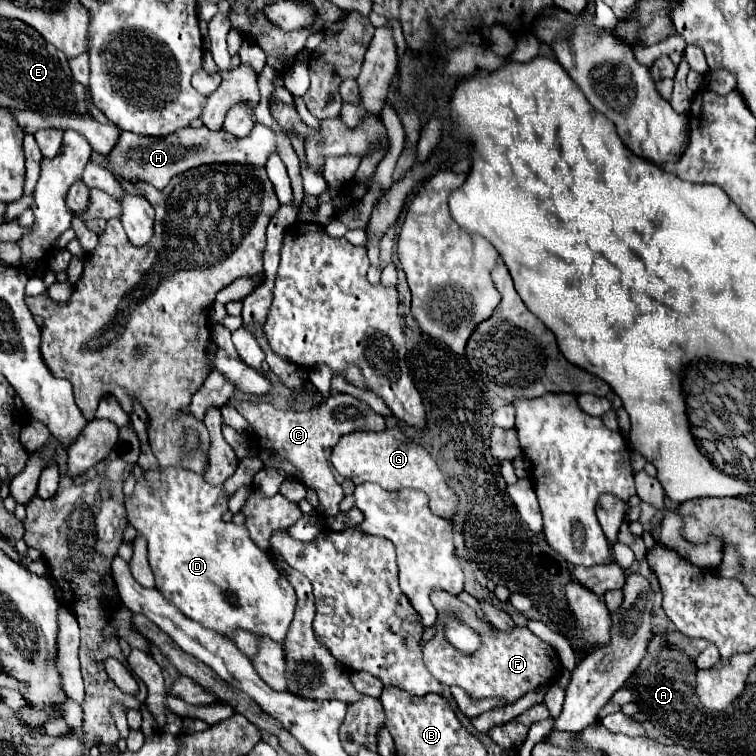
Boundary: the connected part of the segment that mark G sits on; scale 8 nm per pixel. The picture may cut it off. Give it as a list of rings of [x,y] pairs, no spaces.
[[[386,428],[382,432],[352,432],[348,436],[342,436],[332,450],[330,462],[340,476],[352,480],[354,484],[374,482],[384,490],[422,490],[428,494],[430,510],[436,516],[446,520],[452,520],[456,516],[456,492],[448,486],[448,480],[438,468],[438,462],[424,446],[412,442],[398,428]]]

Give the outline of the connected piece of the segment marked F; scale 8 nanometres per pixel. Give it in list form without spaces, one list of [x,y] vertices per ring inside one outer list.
[[[432,590],[432,604],[438,610],[438,616],[444,616],[446,612],[454,612],[462,618],[468,626],[472,626],[482,636],[482,646],[472,654],[466,656],[458,652],[438,630],[438,634],[426,642],[424,646],[424,664],[432,672],[432,676],[442,684],[458,684],[464,688],[472,698],[504,698],[506,702],[516,702],[526,692],[534,690],[536,686],[550,682],[560,672],[560,662],[554,652],[554,648],[546,642],[542,642],[538,636],[534,636],[528,628],[516,626],[510,632],[492,632],[484,622],[476,618],[476,614],[462,604],[456,596],[444,594],[444,590]]]

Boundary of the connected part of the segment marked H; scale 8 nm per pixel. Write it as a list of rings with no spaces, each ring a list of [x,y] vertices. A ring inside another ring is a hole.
[[[256,124],[254,130],[246,138],[236,138],[226,130],[208,130],[202,128],[184,128],[176,130],[164,138],[144,138],[132,132],[122,132],[120,142],[108,154],[112,168],[122,174],[124,180],[144,180],[158,190],[162,190],[176,174],[182,174],[200,164],[250,164],[264,168],[268,156],[278,152],[278,136],[272,128],[264,124]]]

